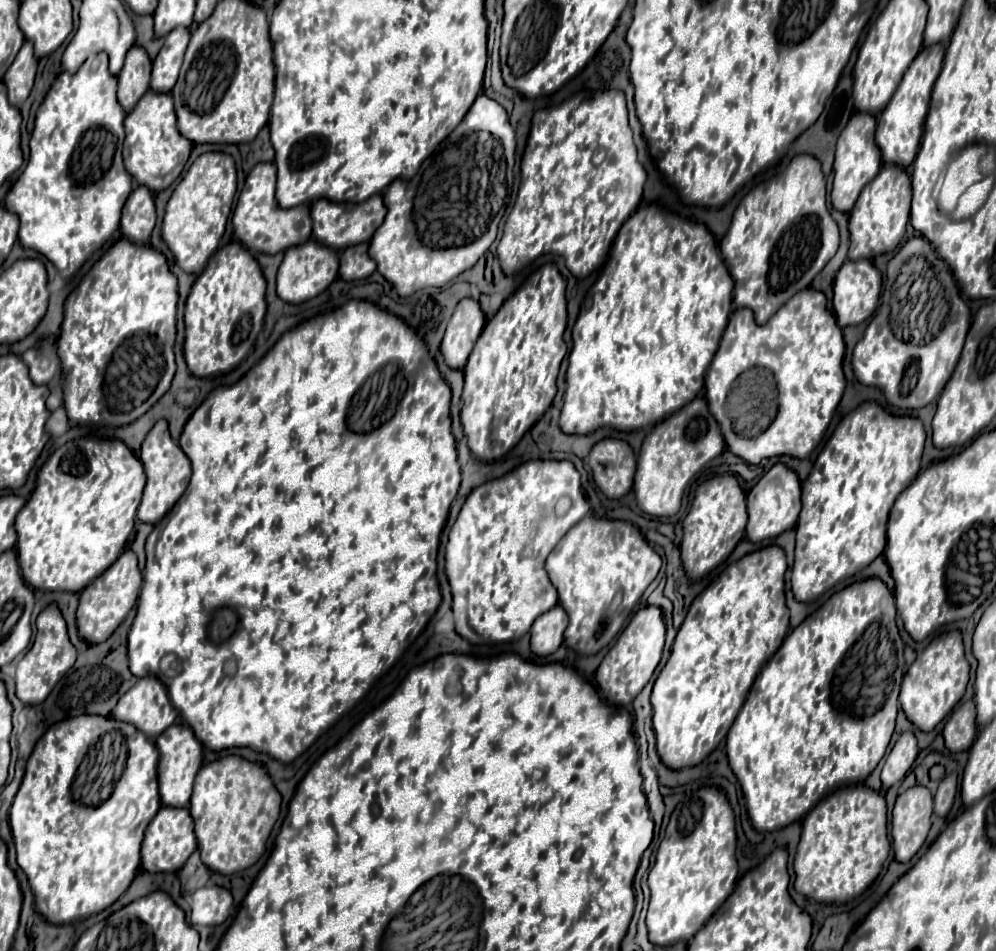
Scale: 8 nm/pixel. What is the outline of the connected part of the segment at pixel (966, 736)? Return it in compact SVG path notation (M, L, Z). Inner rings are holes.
M966 701L964 705L960 705L958 709L954 709L954 713L950 715L946 727L944 727L944 741L946 741L946 749L950 753L960 753L960 751L968 751L976 739L976 707L974 701Z

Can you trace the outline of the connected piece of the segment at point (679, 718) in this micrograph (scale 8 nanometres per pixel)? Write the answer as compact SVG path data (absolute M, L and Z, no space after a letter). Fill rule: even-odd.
M776 545L750 553L720 573L720 577L690 605L672 645L672 655L652 689L656 749L668 769L680 771L684 767L700 765L726 739L728 729L732 727L740 707L744 705L744 699L748 697L748 687L752 687L764 663L768 663L768 659L778 651L780 643L788 635L790 611L784 603L786 567L786 555Z

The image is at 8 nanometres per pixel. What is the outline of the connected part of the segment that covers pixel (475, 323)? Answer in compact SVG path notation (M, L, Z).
M464 299L458 303L440 347L444 361L450 369L464 369L464 363L468 363L468 355L472 353L472 347L476 345L484 323L486 317L478 301Z

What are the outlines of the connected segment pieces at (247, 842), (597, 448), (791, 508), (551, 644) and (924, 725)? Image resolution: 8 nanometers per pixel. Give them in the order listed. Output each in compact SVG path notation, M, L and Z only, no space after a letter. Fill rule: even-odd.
M238 755L204 765L194 781L190 815L196 823L198 851L210 871L232 875L252 867L264 853L266 841L280 815L280 793L264 767Z
M604 439L594 445L590 453L590 467L598 489L618 499L630 493L632 475L636 473L636 455L626 441Z
M774 465L764 477L756 483L756 487L748 493L748 527L746 537L752 543L760 543L764 539L774 539L780 533L792 529L798 521L802 501L800 501L800 479L786 465Z
M556 605L548 613L540 615L530 629L532 653L536 653L540 657L552 655L562 643L562 635L566 631L566 627L568 627L568 615L560 605Z
M950 631L946 635L936 637L922 653L918 653L916 661L908 669L900 689L900 705L906 717L920 729L932 731L938 723L942 723L948 713L956 707L956 703L966 693L970 665L964 657L962 635L958 631Z

